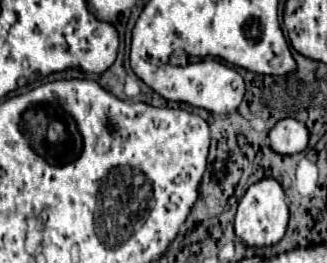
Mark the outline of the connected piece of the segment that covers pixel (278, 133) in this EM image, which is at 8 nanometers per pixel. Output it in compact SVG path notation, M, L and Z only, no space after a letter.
M294 117L280 119L270 131L270 147L282 155L294 155L304 151L308 147L308 139L308 127Z

